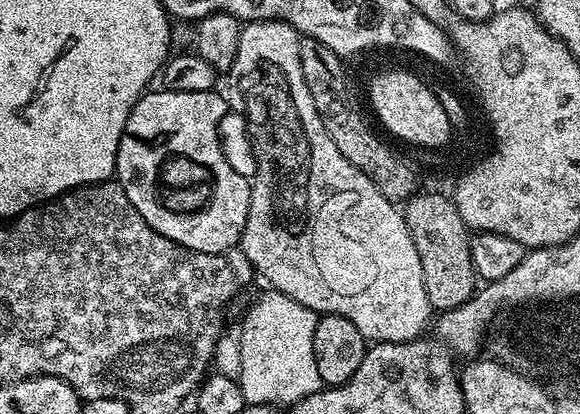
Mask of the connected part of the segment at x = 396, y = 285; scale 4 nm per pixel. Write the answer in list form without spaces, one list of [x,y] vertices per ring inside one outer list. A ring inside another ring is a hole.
[[[256,19],[253,23],[245,23],[239,37],[239,53],[235,53],[235,75],[245,79],[247,97],[251,97],[251,89],[255,85],[265,89],[265,99],[269,93],[277,95],[273,87],[277,81],[293,83],[293,101],[299,109],[301,121],[305,125],[305,143],[295,139],[295,147],[291,153],[297,157],[297,177],[295,183],[289,183],[285,189],[263,187],[263,175],[259,183],[253,183],[257,189],[249,189],[249,212],[245,228],[241,234],[239,249],[251,261],[254,272],[266,279],[272,290],[285,294],[291,301],[314,311],[318,316],[338,315],[347,318],[362,334],[366,341],[376,343],[405,343],[422,338],[426,334],[425,326],[430,326],[431,308],[427,289],[423,281],[423,265],[419,265],[419,249],[415,249],[415,241],[411,241],[411,233],[405,224],[405,216],[376,185],[339,149],[335,149],[335,141],[323,129],[323,121],[315,109],[315,101],[311,101],[311,93],[307,93],[307,81],[303,81],[303,65],[299,65],[299,45],[302,36],[297,30],[282,19]]]

